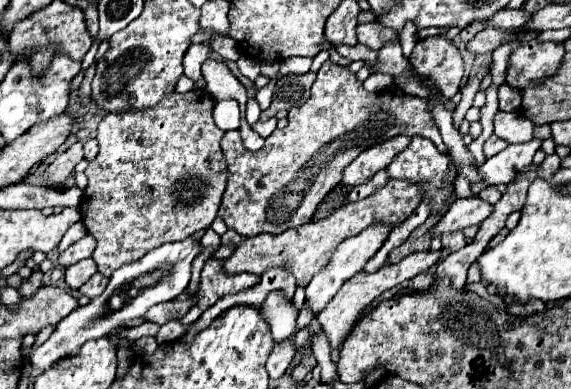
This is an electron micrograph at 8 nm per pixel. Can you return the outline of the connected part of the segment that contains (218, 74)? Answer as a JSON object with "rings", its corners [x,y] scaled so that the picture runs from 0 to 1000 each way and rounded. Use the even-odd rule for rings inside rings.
{"rings":[[[366,154],[356,165],[352,175],[356,201],[363,211],[363,237],[377,252],[377,257],[391,257],[391,252],[412,252],[422,272],[422,293],[429,288],[433,272],[433,231],[429,221],[408,195],[408,185],[398,175],[394,159],[384,154]]]}

